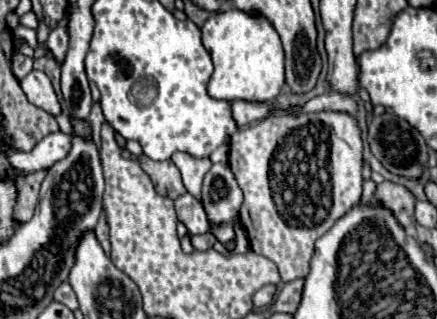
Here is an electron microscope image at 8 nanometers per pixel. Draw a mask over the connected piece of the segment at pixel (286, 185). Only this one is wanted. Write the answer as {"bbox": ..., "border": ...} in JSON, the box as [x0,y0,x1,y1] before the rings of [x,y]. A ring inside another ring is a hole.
{"bbox":[230,111,364,283],"border":[[[318,111],[318,113],[300,113],[300,115],[290,115],[290,117],[268,117],[260,123],[256,123],[256,125],[248,125],[244,129],[238,129],[232,135],[230,167],[236,173],[236,181],[238,181],[240,189],[244,191],[244,205],[240,209],[242,227],[248,231],[252,251],[258,253],[258,255],[268,257],[270,261],[274,261],[284,283],[308,275],[310,257],[314,253],[314,241],[318,237],[322,237],[336,223],[336,219],[340,219],[352,205],[356,205],[360,201],[360,195],[362,195],[362,149],[364,149],[362,131],[358,127],[356,117],[352,117],[350,113],[340,113],[340,111]]]}

